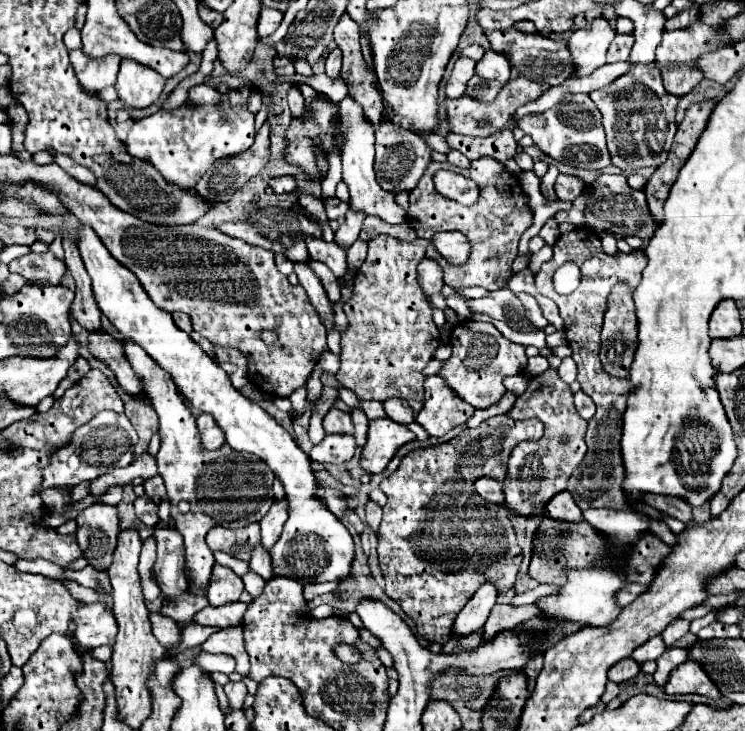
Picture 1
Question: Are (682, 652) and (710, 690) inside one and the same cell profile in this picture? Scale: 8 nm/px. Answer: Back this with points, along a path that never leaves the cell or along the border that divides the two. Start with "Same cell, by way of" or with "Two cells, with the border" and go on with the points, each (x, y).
Two cells, with the border (663, 687), (668, 682), (672, 669), (678, 667), (678, 665), (681, 665), (682, 663), (685, 663), (689, 658)

